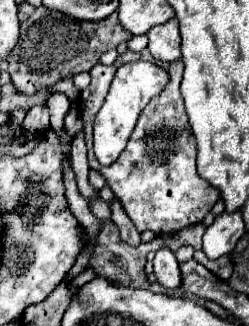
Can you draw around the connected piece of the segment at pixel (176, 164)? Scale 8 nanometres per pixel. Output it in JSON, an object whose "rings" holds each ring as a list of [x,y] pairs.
{"rings":[[[145,48],[138,54],[128,50],[126,54],[118,56],[118,60],[112,66],[96,64],[90,70],[92,76],[90,86],[80,92],[80,112],[84,120],[84,132],[88,134],[88,122],[94,122],[98,108],[104,104],[104,98],[108,94],[108,88],[118,66],[138,60],[152,62],[163,68],[170,76],[170,82],[156,98],[150,100],[146,110],[140,114],[140,120],[130,136],[124,154],[120,154],[120,158],[110,166],[98,166],[98,172],[106,178],[108,186],[122,202],[126,214],[130,216],[138,232],[150,230],[158,236],[174,234],[186,226],[202,222],[204,216],[212,210],[212,206],[220,198],[220,190],[212,188],[204,178],[200,178],[196,170],[196,142],[190,132],[182,96],[178,92],[182,82],[182,62],[157,61],[148,48]]]}

